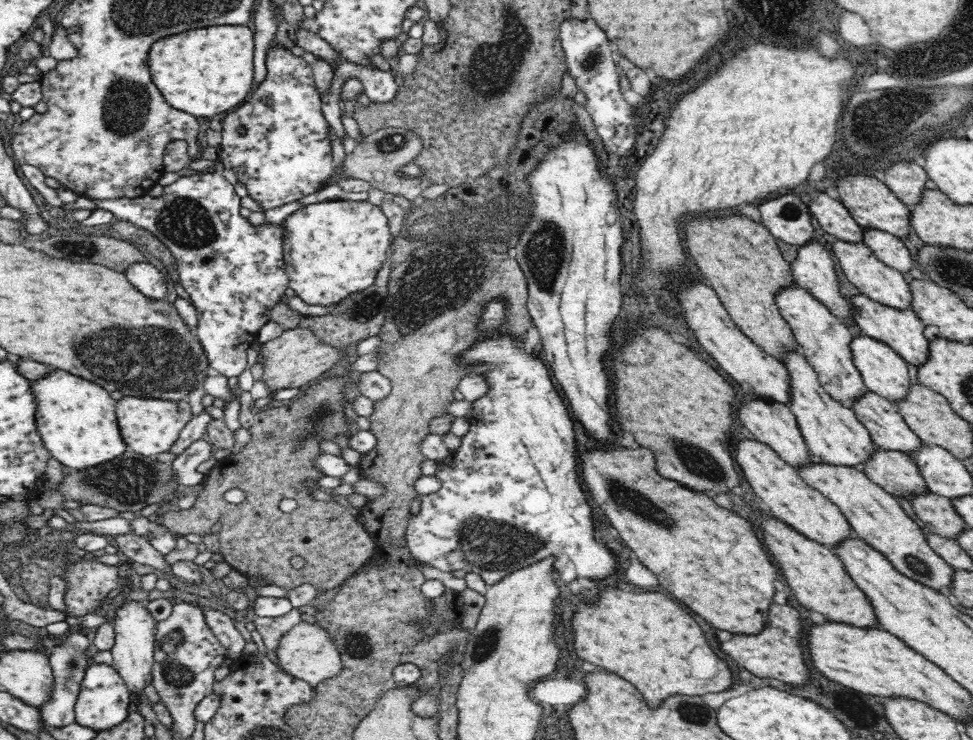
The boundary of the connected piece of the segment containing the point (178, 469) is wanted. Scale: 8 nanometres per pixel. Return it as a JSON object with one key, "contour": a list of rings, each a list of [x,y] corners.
{"contour":[[[203,438],[193,442],[171,462],[176,483],[182,486],[196,486],[203,483],[204,470],[213,462],[212,447]]]}

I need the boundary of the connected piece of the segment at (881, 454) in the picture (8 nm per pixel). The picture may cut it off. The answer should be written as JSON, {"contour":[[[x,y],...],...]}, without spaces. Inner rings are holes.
{"contour":[[[876,448],[860,471],[894,496],[910,498],[930,492],[918,467],[904,452]]]}

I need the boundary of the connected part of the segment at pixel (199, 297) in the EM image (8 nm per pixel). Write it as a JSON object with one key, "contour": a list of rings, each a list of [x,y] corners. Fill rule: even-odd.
{"contour":[[[216,160],[214,165],[215,169],[213,172],[197,172],[193,175],[179,176],[177,172],[166,172],[164,173],[158,183],[163,186],[162,196],[158,198],[152,198],[149,195],[140,196],[138,198],[120,198],[118,200],[93,200],[94,204],[98,209],[110,211],[114,214],[114,217],[124,220],[126,222],[131,222],[132,225],[140,227],[147,231],[150,231],[154,237],[157,237],[168,249],[171,250],[173,256],[176,258],[176,263],[178,266],[178,272],[180,273],[180,283],[183,288],[188,292],[191,302],[196,307],[196,313],[198,313],[198,326],[196,326],[195,335],[201,342],[202,347],[204,347],[205,355],[207,356],[209,365],[215,372],[218,372],[226,377],[239,376],[246,365],[248,364],[248,359],[246,358],[246,350],[250,346],[258,342],[259,331],[261,330],[263,324],[270,321],[269,310],[273,309],[277,302],[285,301],[287,298],[285,296],[285,290],[289,287],[289,278],[286,275],[286,265],[284,265],[284,255],[283,255],[283,243],[284,243],[284,227],[281,225],[273,226],[270,224],[262,224],[262,226],[253,226],[250,224],[248,218],[242,218],[240,216],[241,209],[241,198],[238,197],[236,191],[234,191],[234,185],[232,185],[223,175],[223,164]]]}

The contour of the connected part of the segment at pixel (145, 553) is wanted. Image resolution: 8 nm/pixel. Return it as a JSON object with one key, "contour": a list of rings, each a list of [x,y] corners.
{"contour":[[[134,533],[114,535],[118,549],[138,564],[148,564],[156,570],[173,575],[171,566],[165,561],[164,555],[158,552],[145,538]]]}

